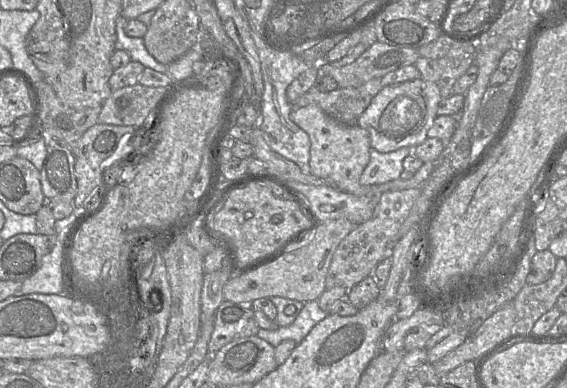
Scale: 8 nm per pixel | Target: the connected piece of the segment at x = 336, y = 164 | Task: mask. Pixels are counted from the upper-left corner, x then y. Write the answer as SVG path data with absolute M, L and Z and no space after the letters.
M317 105L293 109L291 119L310 138L309 166L311 174L329 182L329 185L325 186L335 187L340 191L355 196L380 196L387 191L410 188L420 188L421 190L422 184L429 178L435 167L434 161L425 162L409 180L398 178L382 184L364 186L360 184L359 179L370 160L371 145L368 131L357 124L347 126L338 122Z

